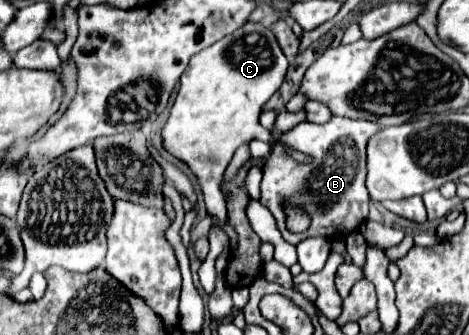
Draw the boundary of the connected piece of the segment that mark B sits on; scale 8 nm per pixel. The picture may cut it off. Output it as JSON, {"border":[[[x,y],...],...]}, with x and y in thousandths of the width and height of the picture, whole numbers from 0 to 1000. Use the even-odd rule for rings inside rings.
{"border":[[[708,346],[708,358],[699,358],[699,370],[665,370],[665,364],[644,364],[635,370],[631,382],[623,382],[618,394],[601,400],[601,418],[614,424],[623,442],[640,448],[640,454],[652,454],[661,466],[670,466],[670,484],[657,490],[657,496],[644,496],[644,490],[631,490],[623,472],[610,472],[610,454],[597,442],[597,436],[584,436],[580,460],[571,466],[571,484],[563,496],[563,531],[559,531],[559,615],[567,615],[580,645],[588,651],[588,669],[593,669],[593,687],[597,699],[606,704],[610,722],[618,728],[635,728],[644,722],[648,710],[661,710],[661,704],[712,704],[716,693],[742,693],[742,687],[759,687],[780,651],[785,651],[785,567],[776,555],[780,543],[780,430],[785,418],[810,388],[810,376],[802,364],[785,364],[785,358],[751,358],[751,352],[725,352],[725,346]],[[618,585],[627,591],[631,603],[648,609],[665,645],[665,669],[661,681],[648,693],[648,699],[618,699],[610,687],[610,639],[606,627],[597,621],[601,597]]]}

